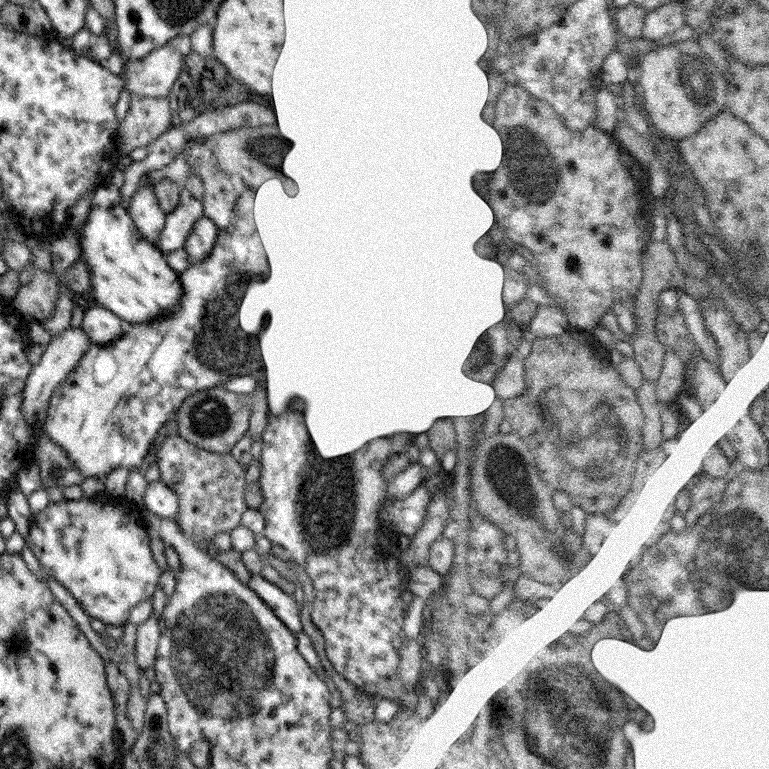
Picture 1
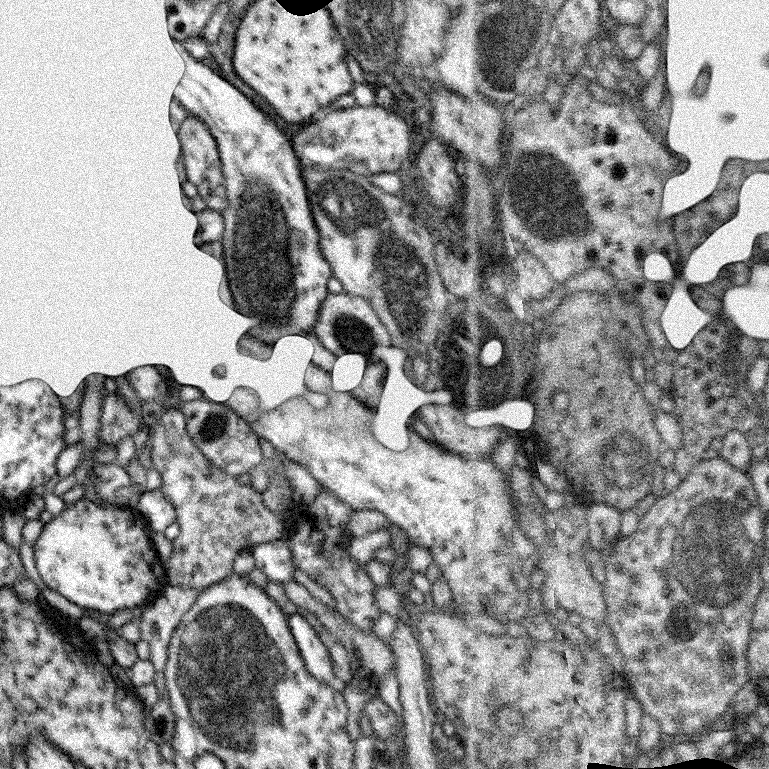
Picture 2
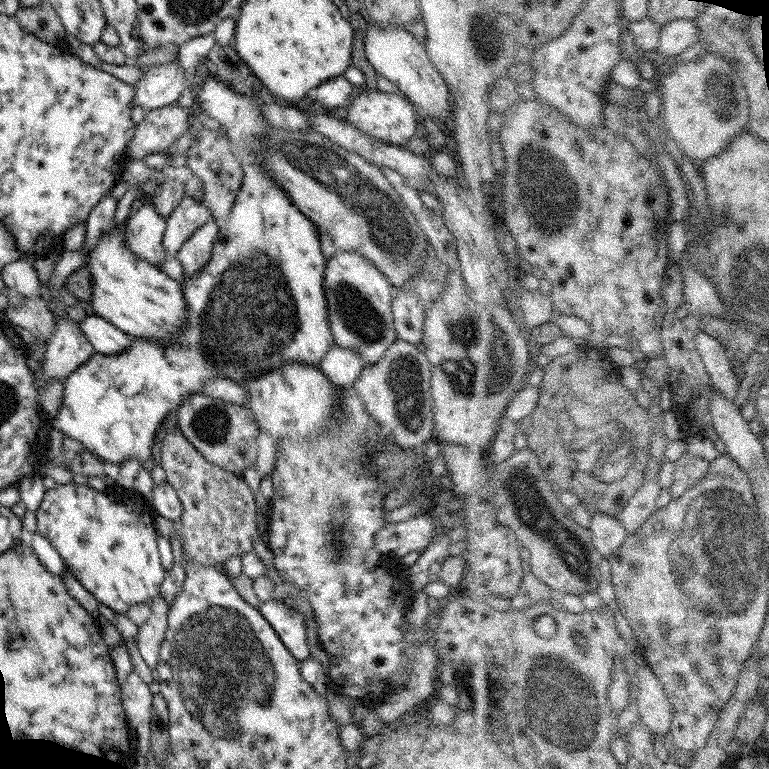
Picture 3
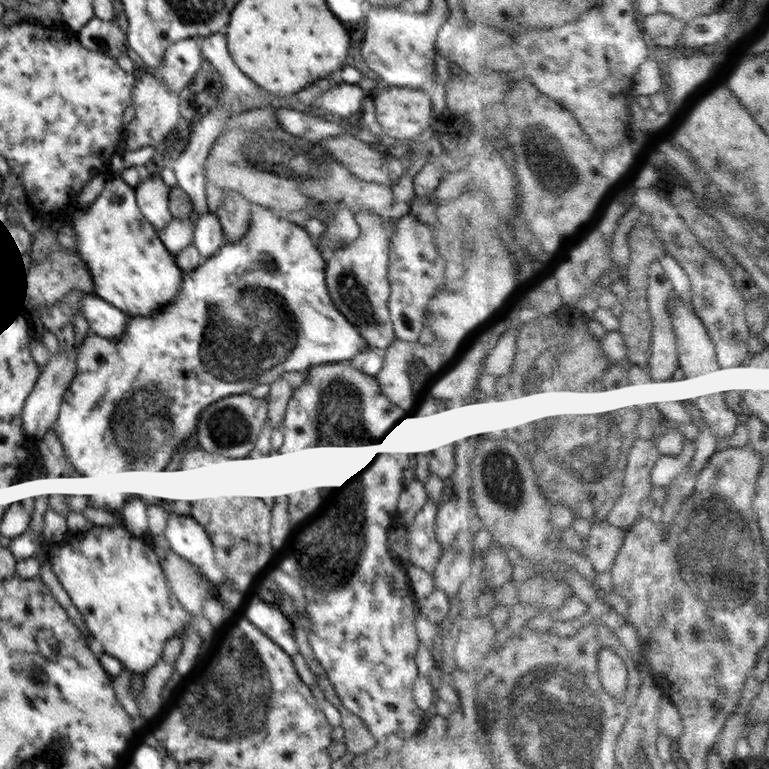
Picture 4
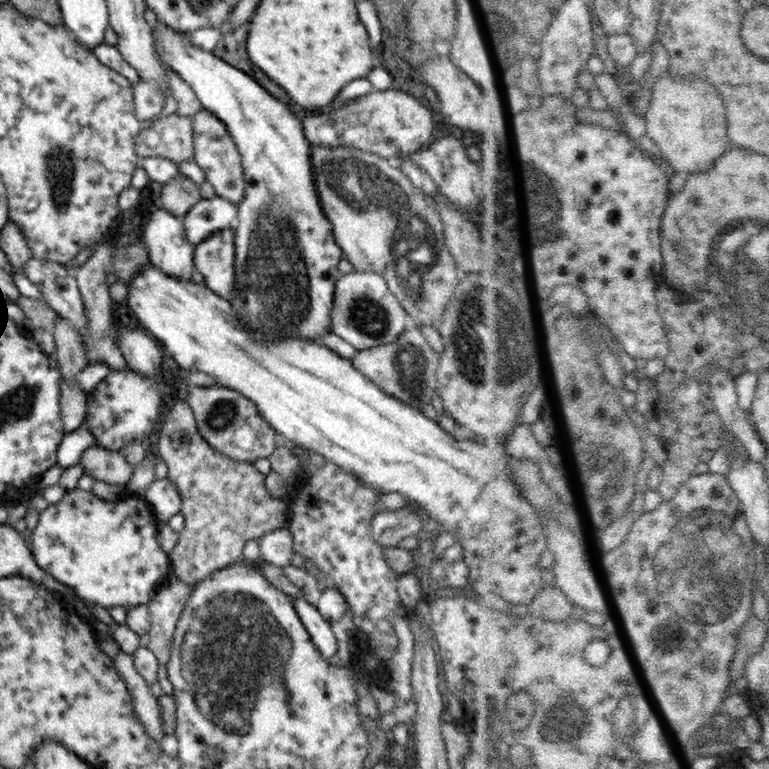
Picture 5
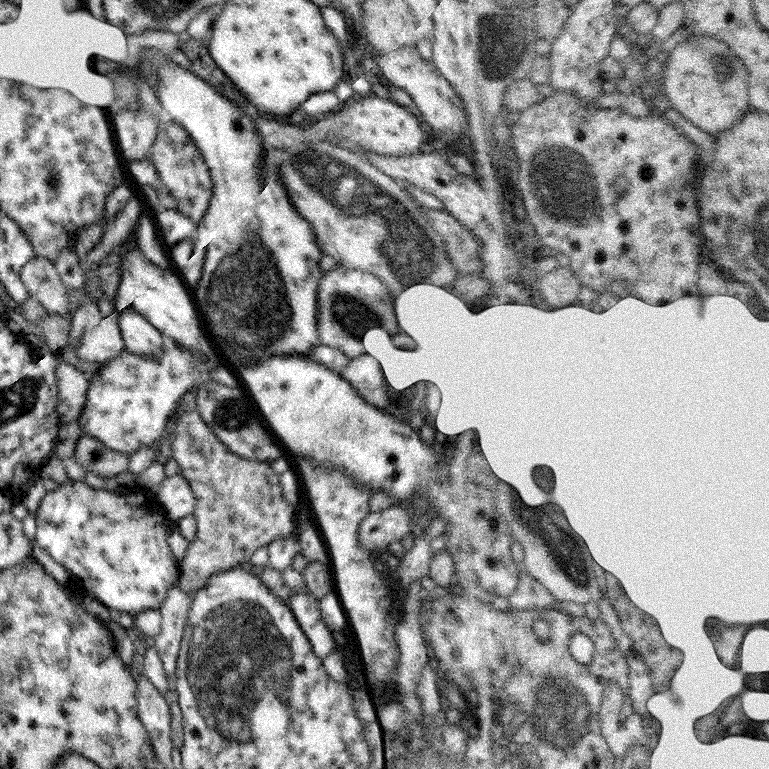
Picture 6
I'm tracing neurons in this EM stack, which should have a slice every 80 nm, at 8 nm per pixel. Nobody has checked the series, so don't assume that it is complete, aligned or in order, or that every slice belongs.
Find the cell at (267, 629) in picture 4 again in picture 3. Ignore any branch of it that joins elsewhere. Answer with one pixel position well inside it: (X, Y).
(290, 624)

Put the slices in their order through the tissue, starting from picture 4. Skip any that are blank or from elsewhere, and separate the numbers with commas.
4, 1, 3, 6, 5, 2

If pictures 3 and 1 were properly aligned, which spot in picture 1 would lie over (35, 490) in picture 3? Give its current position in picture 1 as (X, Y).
(22, 502)

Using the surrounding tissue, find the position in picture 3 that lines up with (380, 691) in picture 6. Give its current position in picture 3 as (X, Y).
(377, 684)

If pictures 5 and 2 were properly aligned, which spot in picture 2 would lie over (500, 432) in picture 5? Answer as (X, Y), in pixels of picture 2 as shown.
(481, 448)

